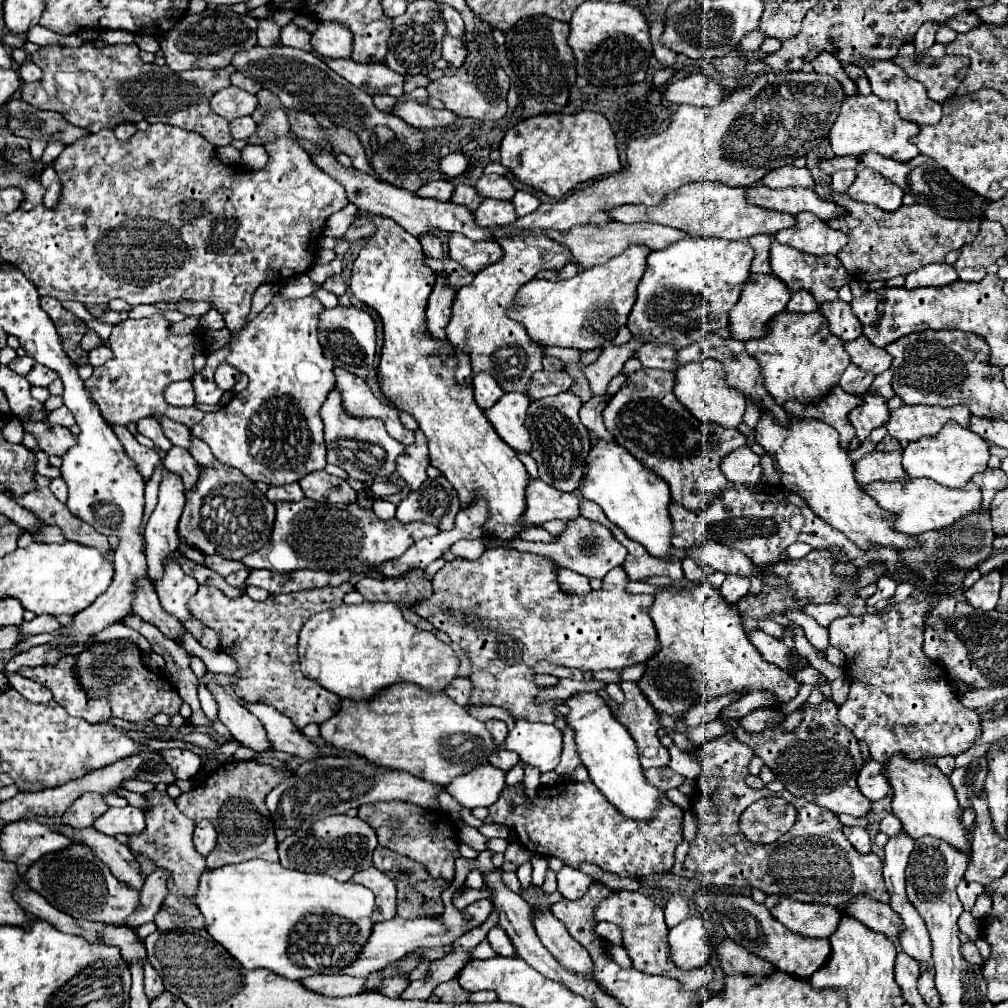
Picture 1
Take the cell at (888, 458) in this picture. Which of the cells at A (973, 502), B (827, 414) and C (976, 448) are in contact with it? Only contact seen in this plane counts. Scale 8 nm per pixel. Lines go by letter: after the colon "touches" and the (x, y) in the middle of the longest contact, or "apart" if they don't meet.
A: touches (884, 481)
B: apart
C: touches (902, 465)

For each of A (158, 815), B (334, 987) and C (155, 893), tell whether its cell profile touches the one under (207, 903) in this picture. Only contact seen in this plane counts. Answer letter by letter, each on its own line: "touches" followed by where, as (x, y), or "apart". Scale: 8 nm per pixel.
A: touches (196, 902)
B: touches (319, 973)
C: apart

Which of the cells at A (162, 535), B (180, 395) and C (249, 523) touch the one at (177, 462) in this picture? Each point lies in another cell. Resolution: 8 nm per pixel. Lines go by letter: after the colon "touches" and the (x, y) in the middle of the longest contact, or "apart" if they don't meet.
A: touches (180, 476)
B: apart
C: touches (197, 481)

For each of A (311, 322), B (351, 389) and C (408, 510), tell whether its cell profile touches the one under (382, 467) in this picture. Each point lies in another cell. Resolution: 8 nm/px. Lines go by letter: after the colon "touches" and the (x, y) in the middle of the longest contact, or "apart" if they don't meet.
A: touches (323, 424)
B: touches (368, 417)
C: apart

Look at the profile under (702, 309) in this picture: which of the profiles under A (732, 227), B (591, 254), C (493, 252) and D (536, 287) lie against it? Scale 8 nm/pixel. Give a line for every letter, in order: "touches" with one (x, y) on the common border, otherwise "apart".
A: touches (719, 238)
B: touches (672, 244)
C: apart
D: touches (636, 287)

